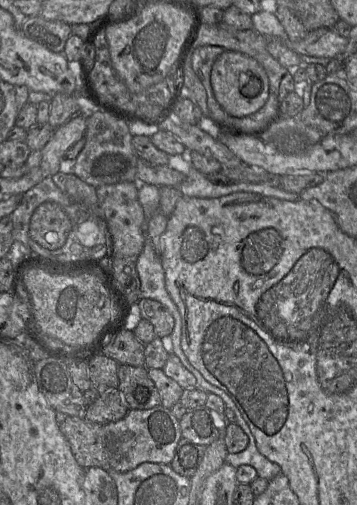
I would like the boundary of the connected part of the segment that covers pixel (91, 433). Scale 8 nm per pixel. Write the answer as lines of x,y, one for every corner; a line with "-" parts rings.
67,416
59,425
62,434
69,442
76,461
84,469
90,467
111,469
103,425
88,421
86,418
72,416

